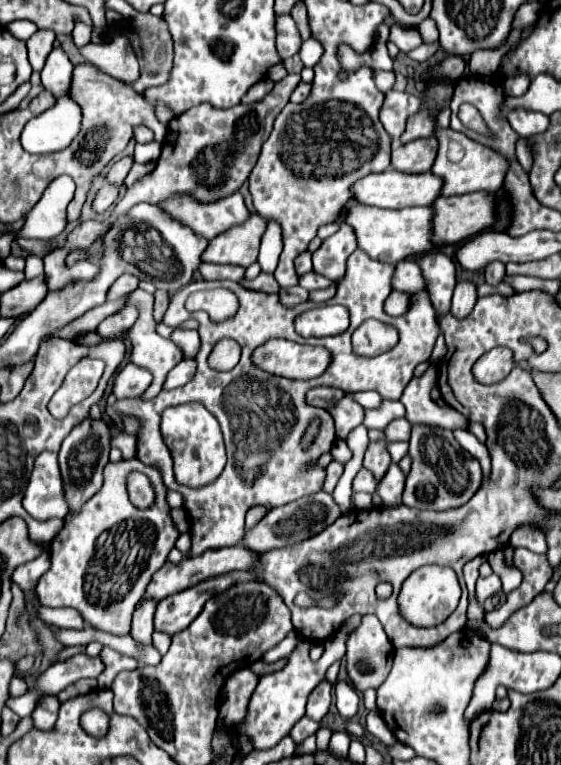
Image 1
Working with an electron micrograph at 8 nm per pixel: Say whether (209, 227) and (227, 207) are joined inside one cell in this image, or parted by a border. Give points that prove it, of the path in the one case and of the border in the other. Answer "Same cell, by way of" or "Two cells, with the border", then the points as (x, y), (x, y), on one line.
Same cell, by way of (222, 216)

